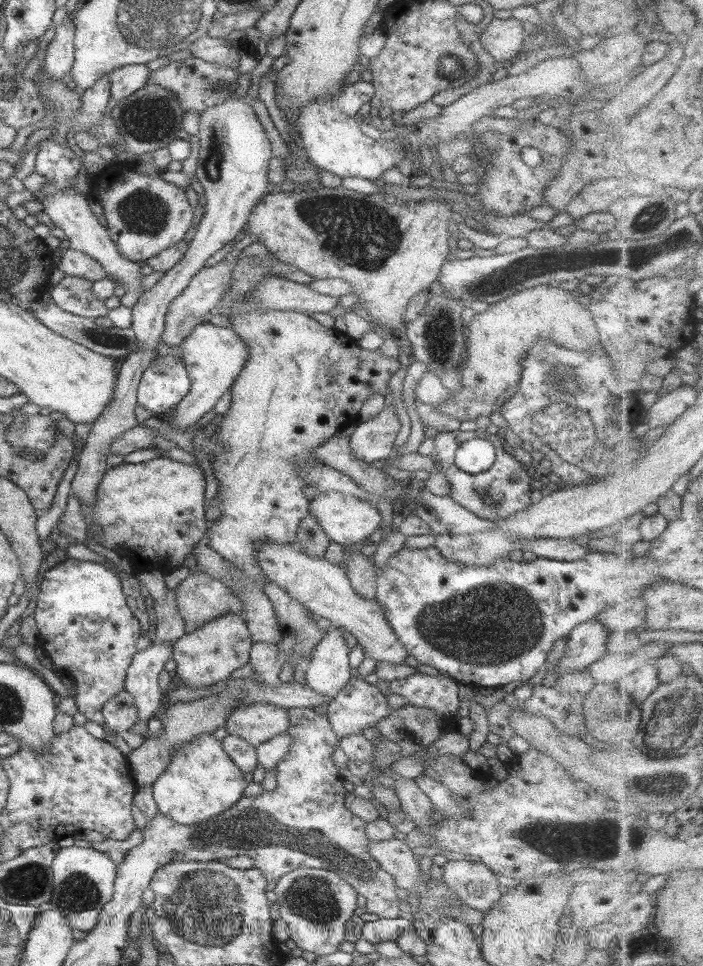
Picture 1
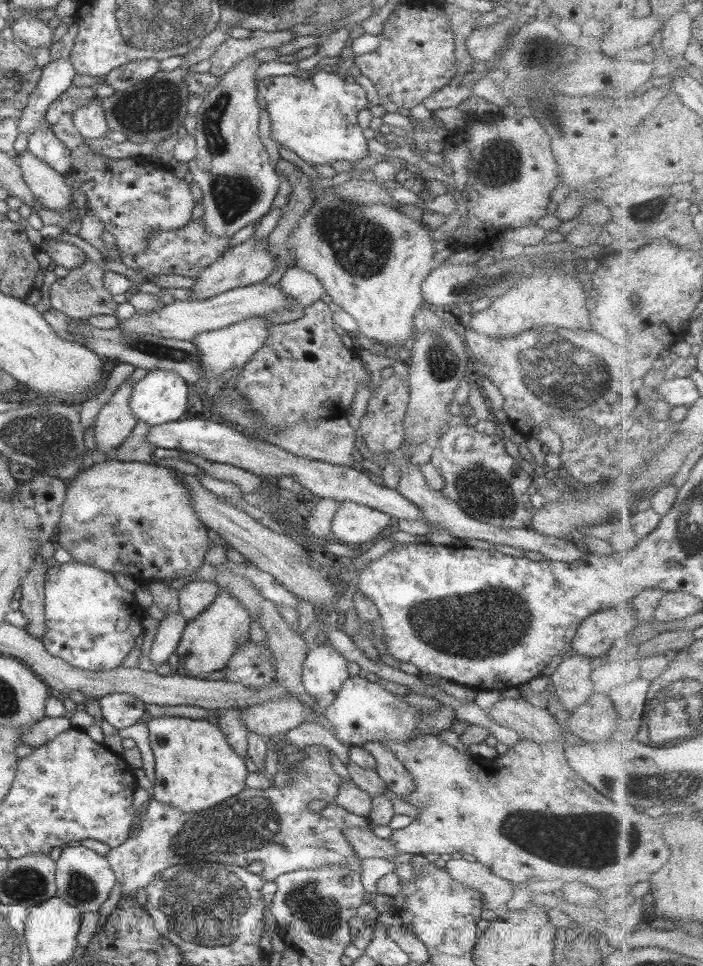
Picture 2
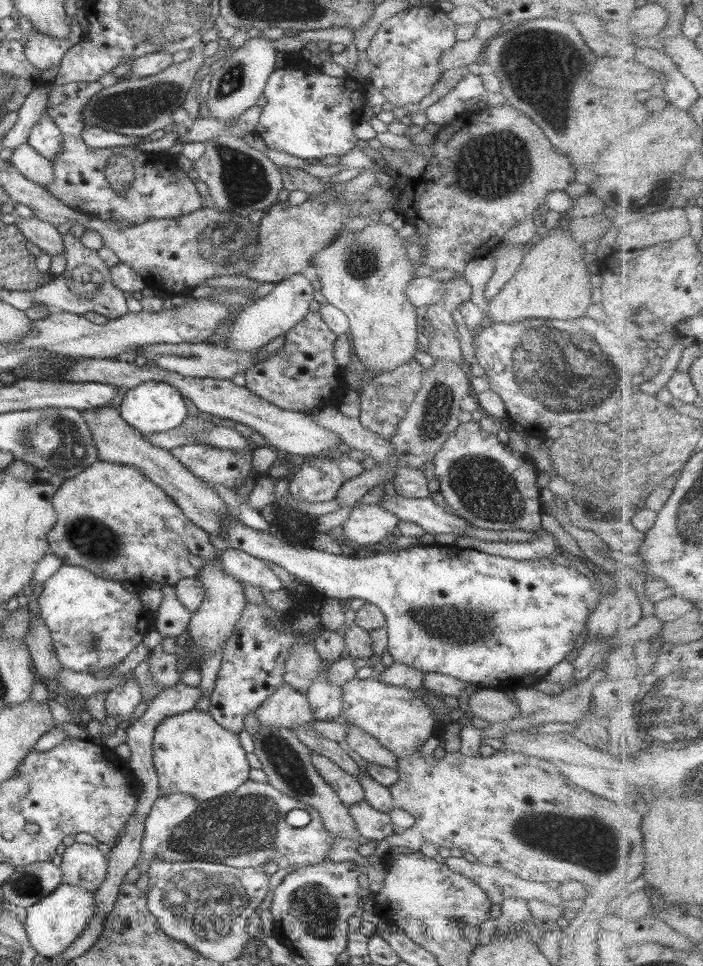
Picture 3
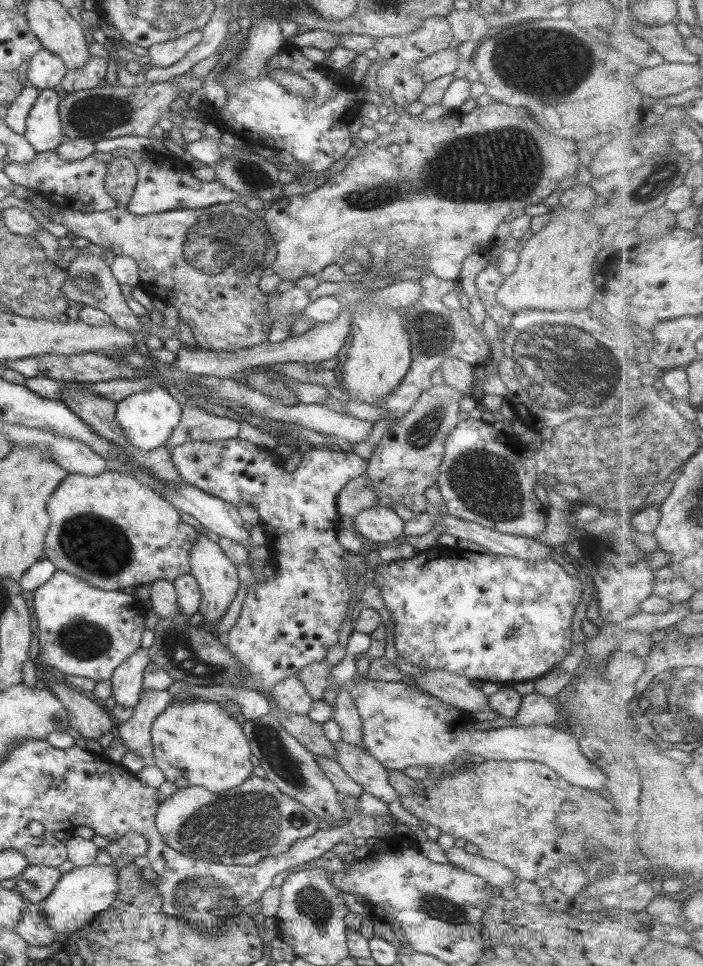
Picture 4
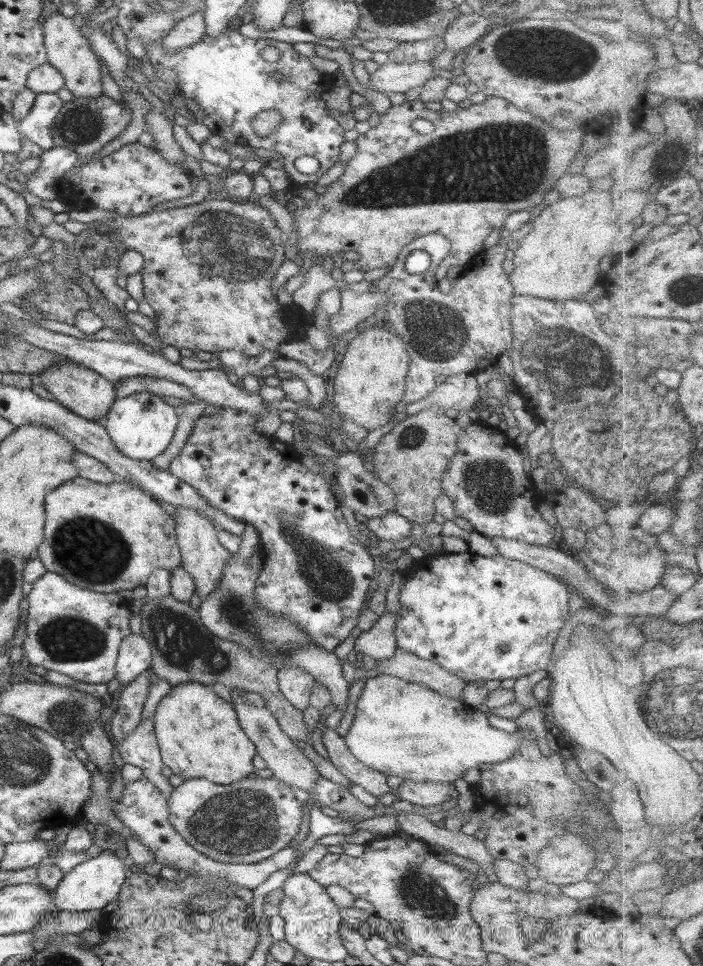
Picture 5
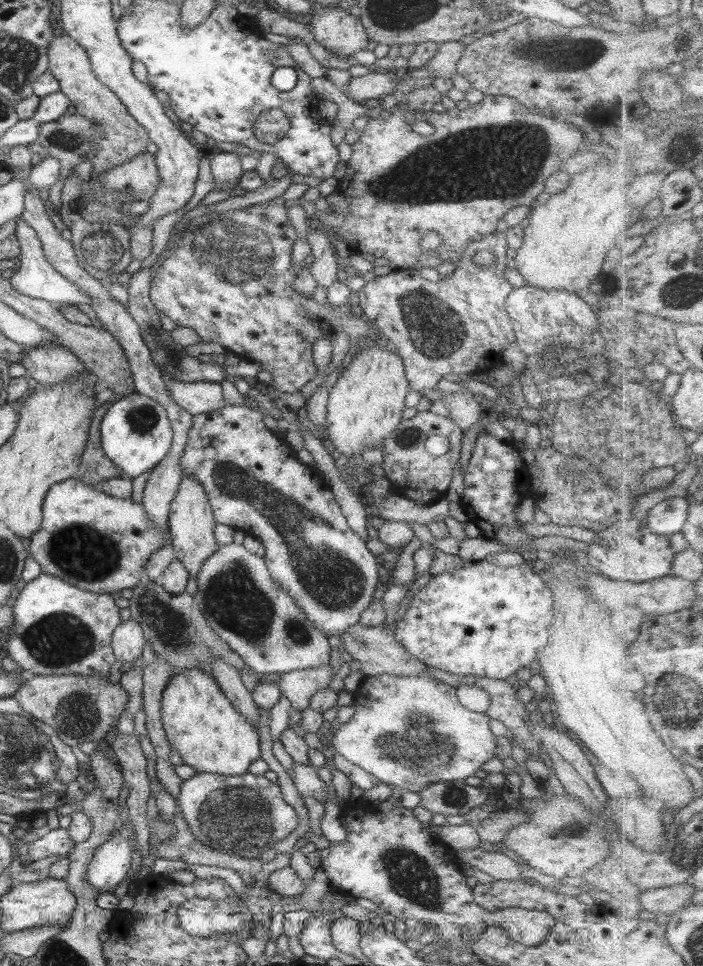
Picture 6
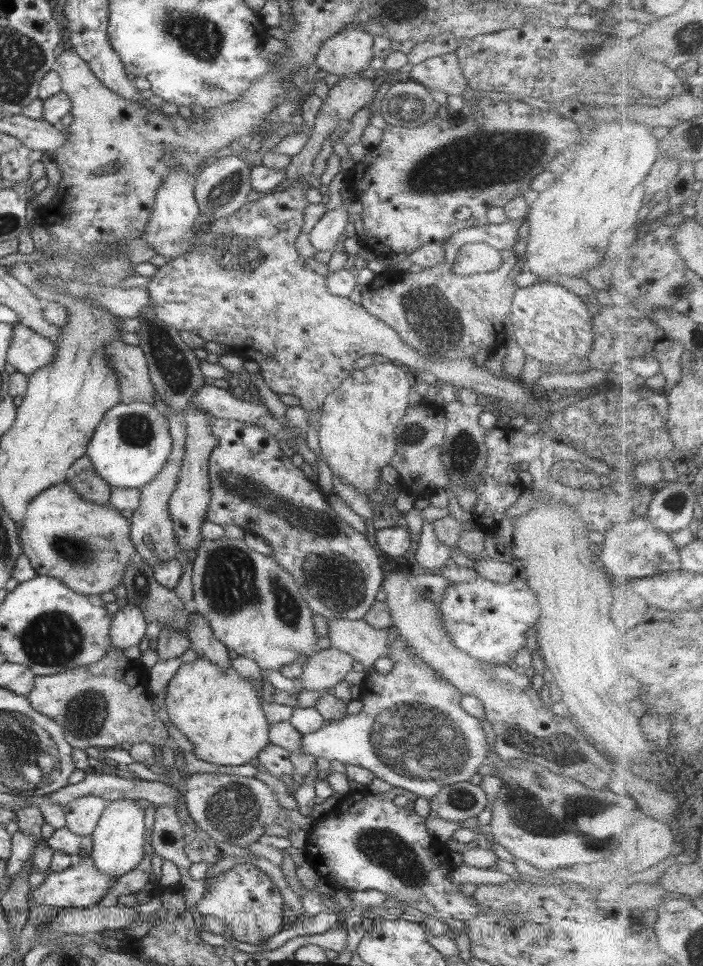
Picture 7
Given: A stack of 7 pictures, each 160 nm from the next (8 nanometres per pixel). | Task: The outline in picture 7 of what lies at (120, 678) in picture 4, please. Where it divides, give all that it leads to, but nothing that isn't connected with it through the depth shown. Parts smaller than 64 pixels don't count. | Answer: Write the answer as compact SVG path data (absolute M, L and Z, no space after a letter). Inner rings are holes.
M124 600L120 601L118 610L110 615L110 644L120 649L138 645L145 634L145 625L141 609Z

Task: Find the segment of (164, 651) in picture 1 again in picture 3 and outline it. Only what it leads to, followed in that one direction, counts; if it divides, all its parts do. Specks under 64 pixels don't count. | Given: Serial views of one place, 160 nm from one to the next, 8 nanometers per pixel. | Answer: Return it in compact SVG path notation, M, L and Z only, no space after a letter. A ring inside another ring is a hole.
M165 586L160 589L163 598L156 608L155 630L164 637L181 634L188 626L190 612L177 600L174 588Z

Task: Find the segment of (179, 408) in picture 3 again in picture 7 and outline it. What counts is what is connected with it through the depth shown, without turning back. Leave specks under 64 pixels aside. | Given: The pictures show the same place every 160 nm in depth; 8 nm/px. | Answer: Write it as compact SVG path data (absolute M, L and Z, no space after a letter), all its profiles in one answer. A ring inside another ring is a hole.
M119 402L97 423L84 456L89 459L95 475L110 488L140 490L167 461L171 442L167 420L159 409L145 402Z

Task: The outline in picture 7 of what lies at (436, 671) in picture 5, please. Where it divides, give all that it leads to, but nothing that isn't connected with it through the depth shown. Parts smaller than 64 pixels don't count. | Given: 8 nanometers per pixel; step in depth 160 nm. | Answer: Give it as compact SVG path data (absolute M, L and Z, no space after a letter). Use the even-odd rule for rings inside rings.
M326 619L330 646L360 662L364 671L372 670L377 658L388 655L388 636L385 628L376 629L361 620Z

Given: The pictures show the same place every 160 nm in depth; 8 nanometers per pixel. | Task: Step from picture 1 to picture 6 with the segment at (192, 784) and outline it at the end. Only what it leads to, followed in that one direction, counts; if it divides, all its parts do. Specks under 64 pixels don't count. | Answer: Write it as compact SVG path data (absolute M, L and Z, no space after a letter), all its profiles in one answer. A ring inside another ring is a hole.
M187 669L173 674L165 685L160 700L162 730L183 764L197 773L239 776L260 757L258 732L221 692L216 680L201 669Z

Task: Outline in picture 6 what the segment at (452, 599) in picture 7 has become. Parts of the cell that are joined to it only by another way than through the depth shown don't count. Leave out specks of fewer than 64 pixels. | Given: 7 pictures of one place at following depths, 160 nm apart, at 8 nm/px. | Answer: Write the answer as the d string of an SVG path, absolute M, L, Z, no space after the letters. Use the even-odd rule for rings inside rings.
M485 559L480 561L464 562L461 569L449 573L441 573L431 576L427 584L417 591L407 605L403 618L394 622L394 637L397 644L400 644L413 658L421 661L425 665L439 668L448 673L456 675L475 675L494 679L504 679L513 674L519 667L529 666L531 661L536 659L538 652L545 646L549 636L548 628L553 618L553 601L551 601L551 591L545 582L541 580L537 572L537 566L528 563L521 563L515 567L504 567L487 563Z

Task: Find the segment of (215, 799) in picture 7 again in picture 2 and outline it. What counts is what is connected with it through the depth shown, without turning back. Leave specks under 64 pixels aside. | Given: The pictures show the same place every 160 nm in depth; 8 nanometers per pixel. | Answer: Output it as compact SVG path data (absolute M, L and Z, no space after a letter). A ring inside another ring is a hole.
M307 746L305 759L295 763L294 778L289 778L281 789L274 786L263 790L243 787L241 792L200 811L183 812L168 804L149 799L136 834L129 836L123 844L110 848L104 856L113 871L114 879L121 884L121 895L133 897L137 888L144 887L158 872L173 866L177 861L190 858L238 867L245 867L251 862L261 862L263 869L259 875L268 881L273 881L276 876L285 872L341 863L347 865L351 872L360 874L360 859L345 840L342 830L345 827L368 828L367 821L365 817L351 814L333 802L340 777L331 769L327 751L324 746ZM311 800L324 800L326 807L317 812L311 811L307 807Z

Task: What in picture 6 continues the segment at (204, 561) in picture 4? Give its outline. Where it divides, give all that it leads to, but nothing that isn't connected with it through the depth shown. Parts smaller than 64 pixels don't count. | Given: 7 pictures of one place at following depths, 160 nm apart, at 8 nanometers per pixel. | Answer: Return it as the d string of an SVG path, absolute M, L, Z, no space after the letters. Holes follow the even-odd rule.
M193 476L182 478L177 493L169 506L168 530L172 536L174 560L178 560L192 578L197 578L197 571L205 557L208 557L218 547L213 538L215 524L209 501L207 501L205 490L201 488L201 484L197 484L197 480Z

